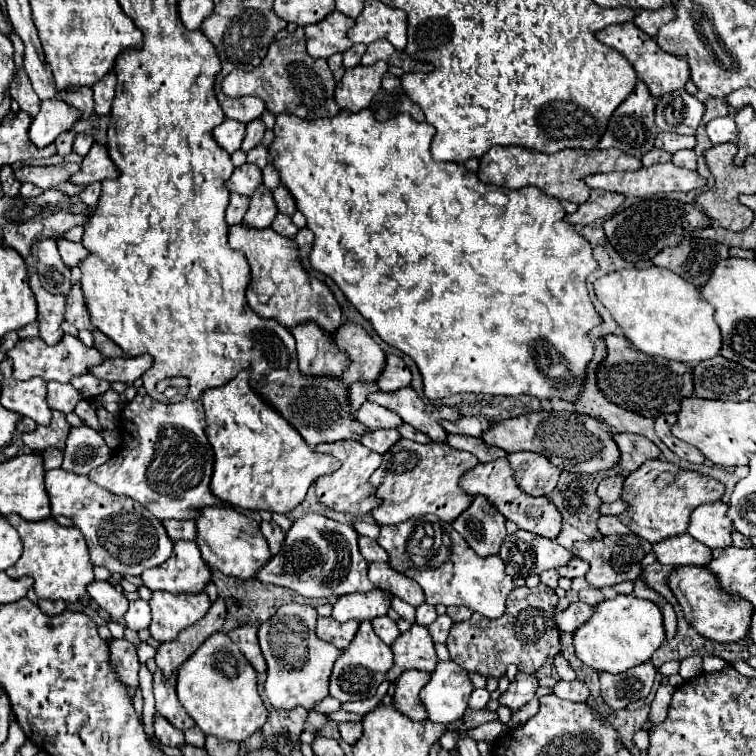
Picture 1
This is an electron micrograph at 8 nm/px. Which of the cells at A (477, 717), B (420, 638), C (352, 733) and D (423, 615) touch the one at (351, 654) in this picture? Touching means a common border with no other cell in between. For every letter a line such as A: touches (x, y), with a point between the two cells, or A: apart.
A: apart
B: touches (393, 661)
C: apart
D: apart

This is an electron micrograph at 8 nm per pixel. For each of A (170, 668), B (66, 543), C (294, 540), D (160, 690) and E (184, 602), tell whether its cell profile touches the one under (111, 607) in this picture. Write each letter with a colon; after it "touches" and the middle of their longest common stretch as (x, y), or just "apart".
A: apart
B: touches (87, 587)
C: apart
D: apart
E: apart

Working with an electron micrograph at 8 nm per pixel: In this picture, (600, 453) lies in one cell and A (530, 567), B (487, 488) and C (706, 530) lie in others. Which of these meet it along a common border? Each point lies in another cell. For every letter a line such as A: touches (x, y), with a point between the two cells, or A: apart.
A: apart
B: touches (481, 440)
C: apart

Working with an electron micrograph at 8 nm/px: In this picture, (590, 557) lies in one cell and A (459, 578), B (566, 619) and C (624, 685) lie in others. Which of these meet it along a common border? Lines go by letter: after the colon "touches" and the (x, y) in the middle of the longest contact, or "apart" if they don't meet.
A: apart
B: apart
C: apart

